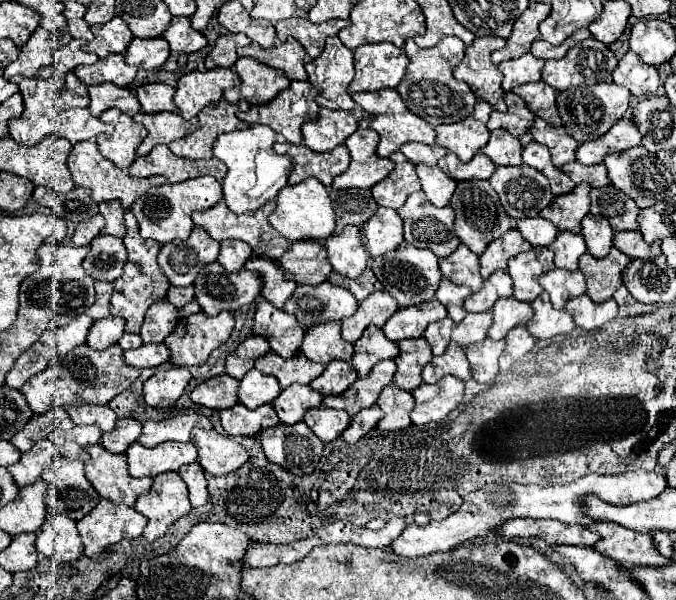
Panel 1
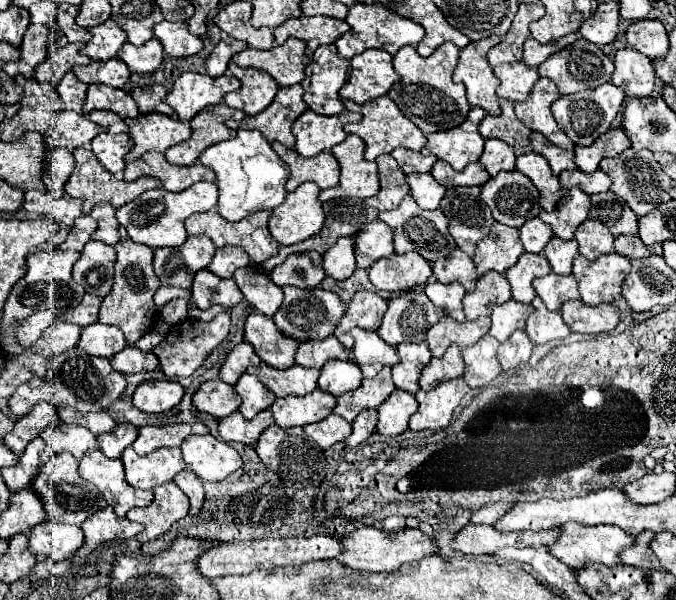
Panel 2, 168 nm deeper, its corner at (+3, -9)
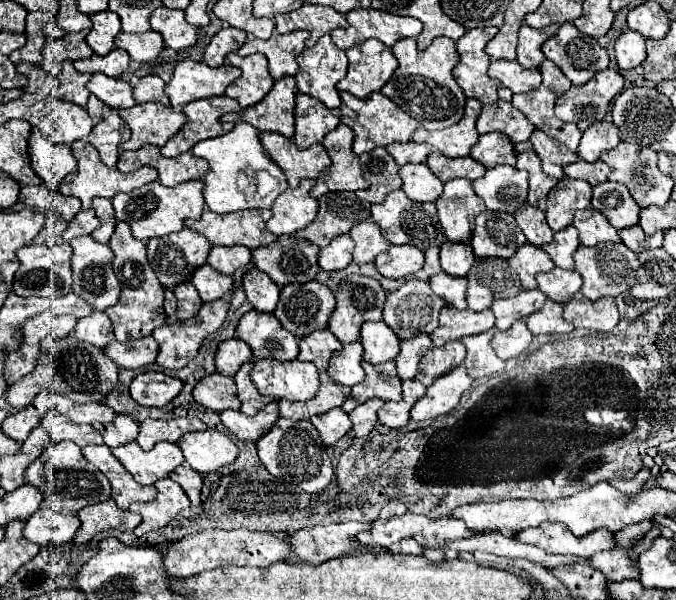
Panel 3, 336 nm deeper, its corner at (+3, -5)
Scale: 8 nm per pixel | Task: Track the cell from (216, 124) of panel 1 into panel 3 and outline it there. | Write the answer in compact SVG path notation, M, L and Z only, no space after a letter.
M195 100L187 106L183 106L183 114L187 116L187 124L181 128L181 132L175 134L163 148L161 154L167 158L175 158L183 152L189 152L197 142L207 138L217 138L227 134L233 124L221 122L219 118L223 112L211 104L211 100Z

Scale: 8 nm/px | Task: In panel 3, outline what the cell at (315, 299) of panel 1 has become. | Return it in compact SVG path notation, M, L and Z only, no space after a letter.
M317 280L307 284L287 284L281 288L281 298L275 308L275 318L285 330L297 338L315 330L325 330L331 312L335 310L335 296Z

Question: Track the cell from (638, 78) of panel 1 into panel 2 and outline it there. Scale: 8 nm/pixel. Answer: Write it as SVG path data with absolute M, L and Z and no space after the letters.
M633 48L617 50L611 82L623 88L631 98L651 96L655 82L653 62L647 56L639 56L639 52L633 52Z

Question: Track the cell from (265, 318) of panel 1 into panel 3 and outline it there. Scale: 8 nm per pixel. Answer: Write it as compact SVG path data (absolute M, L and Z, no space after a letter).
M257 310L247 312L237 324L237 338L247 342L255 358L275 358L275 360L295 360L297 358L297 338L287 332L273 314L261 314Z

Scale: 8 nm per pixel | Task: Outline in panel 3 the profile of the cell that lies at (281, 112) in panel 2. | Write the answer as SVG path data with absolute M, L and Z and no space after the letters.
M293 76L277 80L271 92L255 106L243 108L237 114L237 120L249 122L259 132L277 132L291 138L295 132L295 120L293 120L295 86L297 84Z

